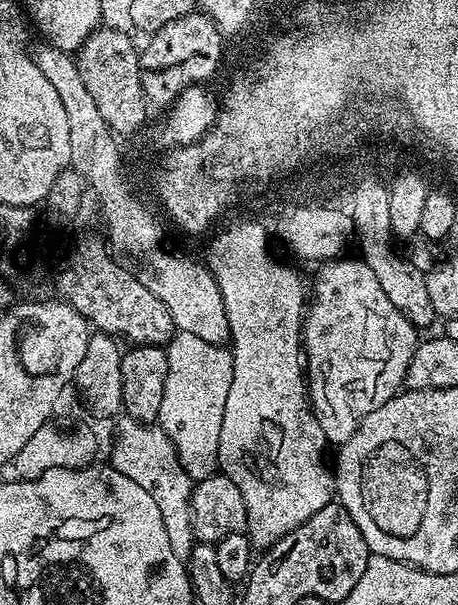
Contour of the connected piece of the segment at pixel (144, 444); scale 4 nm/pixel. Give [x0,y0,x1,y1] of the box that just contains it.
[109,414,195,565]

